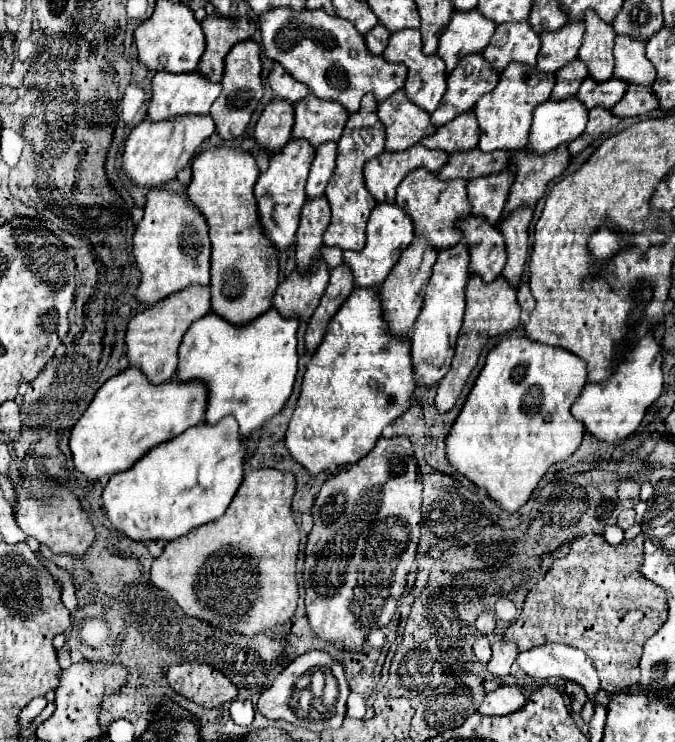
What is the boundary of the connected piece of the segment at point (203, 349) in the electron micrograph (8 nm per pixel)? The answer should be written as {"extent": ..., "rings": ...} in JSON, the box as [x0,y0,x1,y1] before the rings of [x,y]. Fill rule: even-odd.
{"extent":[176,308,298,436],"rings":[[[270,308],[270,312],[264,312],[258,316],[258,320],[242,326],[230,324],[218,314],[210,312],[188,328],[180,344],[176,378],[206,382],[206,422],[214,424],[232,414],[240,424],[242,436],[248,436],[284,408],[298,372],[298,324],[298,316],[286,318],[276,308]]]}

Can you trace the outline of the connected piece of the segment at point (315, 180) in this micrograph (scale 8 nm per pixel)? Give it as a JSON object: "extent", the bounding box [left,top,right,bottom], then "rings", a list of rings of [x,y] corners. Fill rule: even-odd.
{"extent":[306,144,336,198],"rings":[[[322,144],[322,148],[316,148],[316,158],[312,162],[306,184],[308,198],[318,198],[324,194],[326,184],[334,174],[334,162],[336,162],[336,144]]]}

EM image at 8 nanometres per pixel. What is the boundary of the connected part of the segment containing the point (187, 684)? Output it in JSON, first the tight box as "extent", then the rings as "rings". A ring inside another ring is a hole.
{"extent":[166,662,238,708],"rings":[[[179,662],[166,673],[168,684],[180,696],[202,708],[216,708],[238,698],[238,688],[222,672],[205,662]]]}

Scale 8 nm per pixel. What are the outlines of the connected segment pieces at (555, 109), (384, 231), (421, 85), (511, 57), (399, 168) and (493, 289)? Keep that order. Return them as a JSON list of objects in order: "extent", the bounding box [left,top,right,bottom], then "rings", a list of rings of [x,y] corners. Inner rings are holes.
[{"extent":[530,98,588,154],"rings":[[[574,98],[566,100],[546,100],[534,110],[532,130],[530,130],[530,152],[546,154],[560,144],[576,140],[588,120],[588,108],[582,108],[582,102]]]},{"extent":[344,204,414,288],"rings":[[[376,204],[372,208],[368,228],[366,228],[366,246],[360,252],[344,252],[344,262],[352,268],[356,286],[374,288],[380,286],[390,274],[392,266],[398,262],[402,250],[414,240],[414,222],[402,208],[396,204]]]},{"extent":[382,30,446,112],"rings":[[[402,30],[402,32],[394,32],[390,36],[390,44],[382,54],[388,62],[402,62],[408,66],[408,78],[404,84],[404,90],[408,94],[408,98],[418,104],[420,108],[424,108],[426,112],[434,112],[446,92],[446,64],[442,64],[442,58],[438,54],[434,56],[426,56],[422,52],[422,36],[420,30]]]},{"extent":[484,22,540,72],"rings":[[[506,22],[496,26],[490,44],[484,50],[484,58],[502,72],[510,62],[536,64],[540,50],[540,36],[530,28],[528,22]]]},{"extent":[364,144,448,202],"rings":[[[416,144],[402,152],[382,152],[380,156],[368,160],[364,166],[366,188],[378,202],[394,202],[396,188],[408,172],[416,168],[438,172],[448,162],[448,158],[448,152],[428,150],[422,144]]]},{"extent":[436,276,520,414],"rings":[[[472,276],[468,280],[466,286],[466,314],[464,314],[464,326],[460,330],[460,338],[456,344],[456,354],[452,360],[452,366],[448,370],[448,374],[440,380],[438,384],[438,392],[436,392],[436,410],[440,414],[446,414],[454,408],[454,404],[458,402],[462,388],[470,376],[470,372],[474,370],[478,356],[482,352],[482,348],[486,346],[486,342],[494,336],[502,336],[510,330],[514,330],[520,322],[520,306],[516,302],[516,292],[518,288],[514,288],[512,284],[508,284],[502,276],[498,276],[494,282],[486,284],[480,276]]]}]

